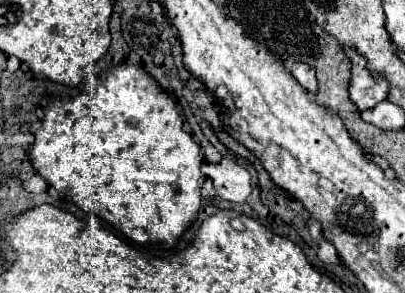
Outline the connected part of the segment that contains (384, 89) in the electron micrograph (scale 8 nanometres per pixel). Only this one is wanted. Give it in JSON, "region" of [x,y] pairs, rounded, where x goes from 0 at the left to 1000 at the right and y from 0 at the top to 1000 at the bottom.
{"region":[[[849,160],[854,188],[869,215],[869,276],[864,276],[864,338],[884,358],[889,379],[928,365],[938,345],[958,331],[958,283],[948,270],[919,263],[904,235],[899,195],[879,188],[869,160]]]}

